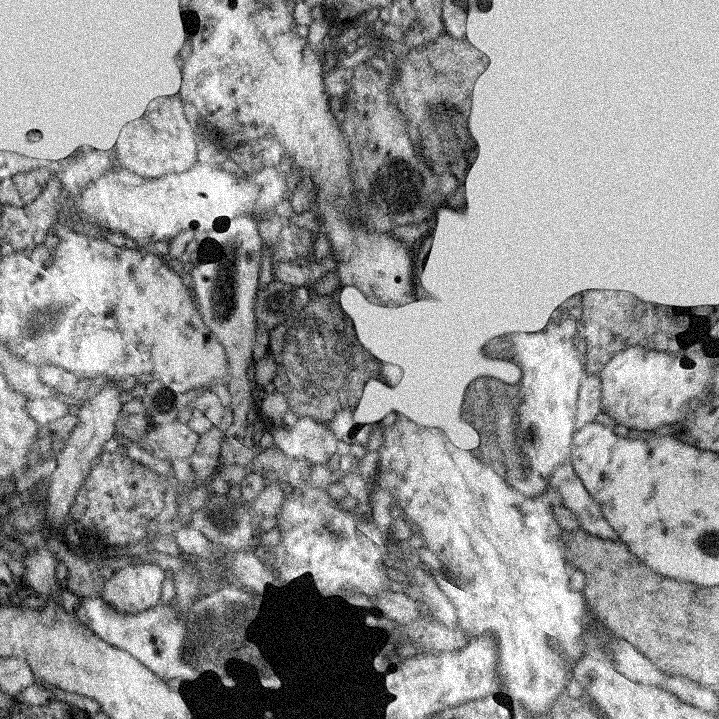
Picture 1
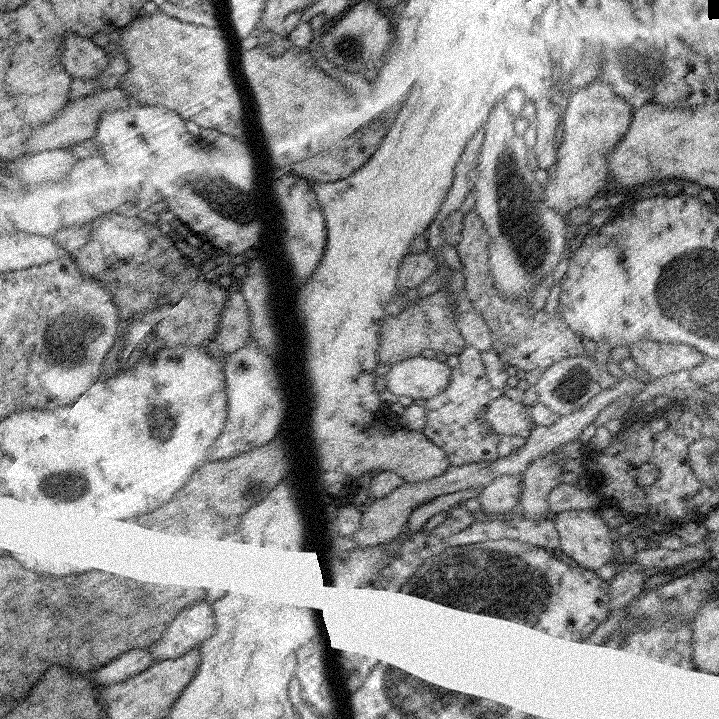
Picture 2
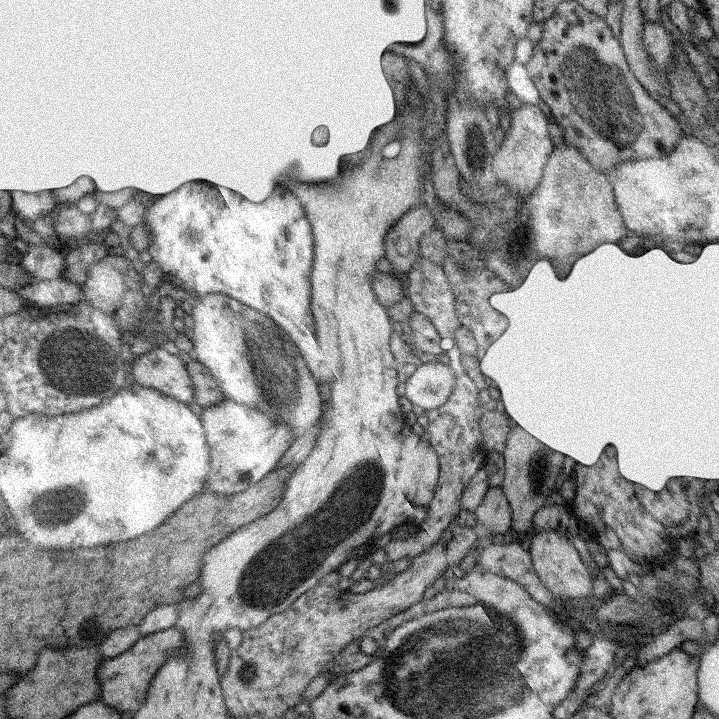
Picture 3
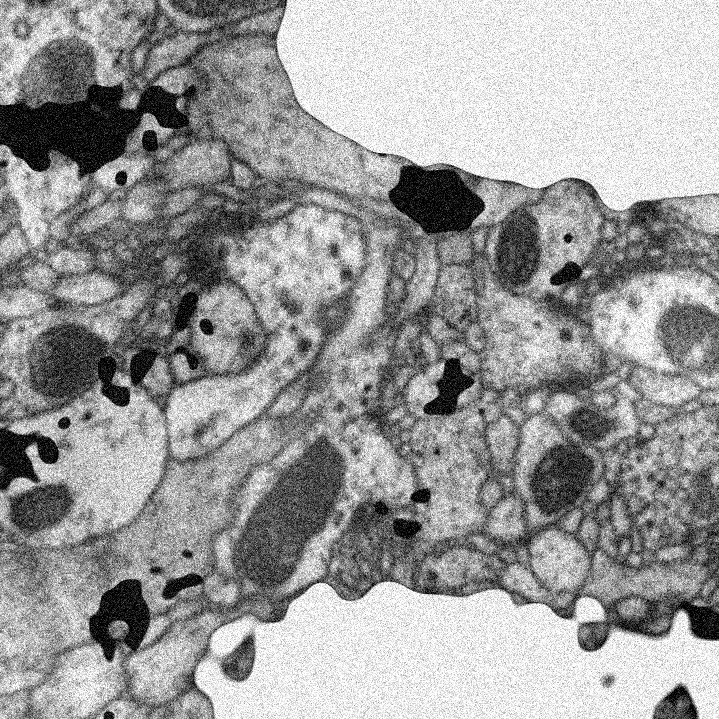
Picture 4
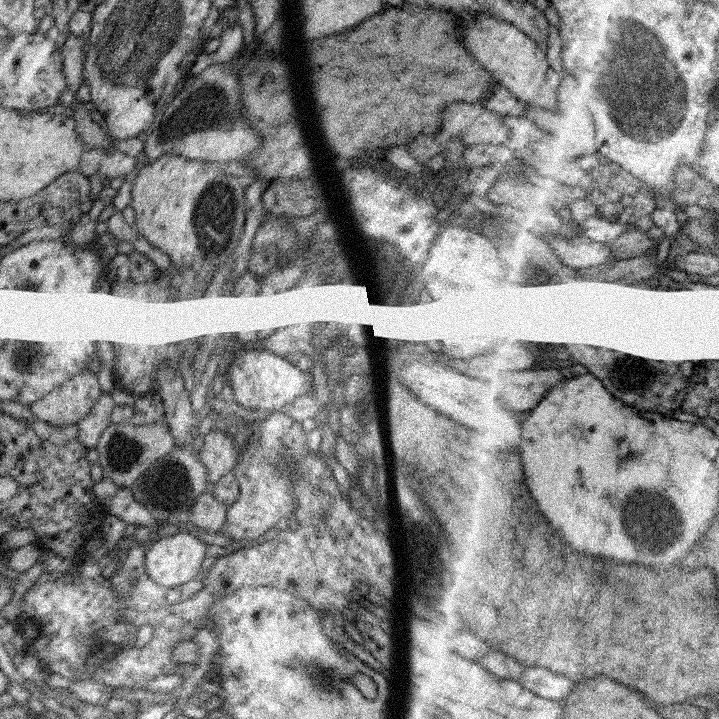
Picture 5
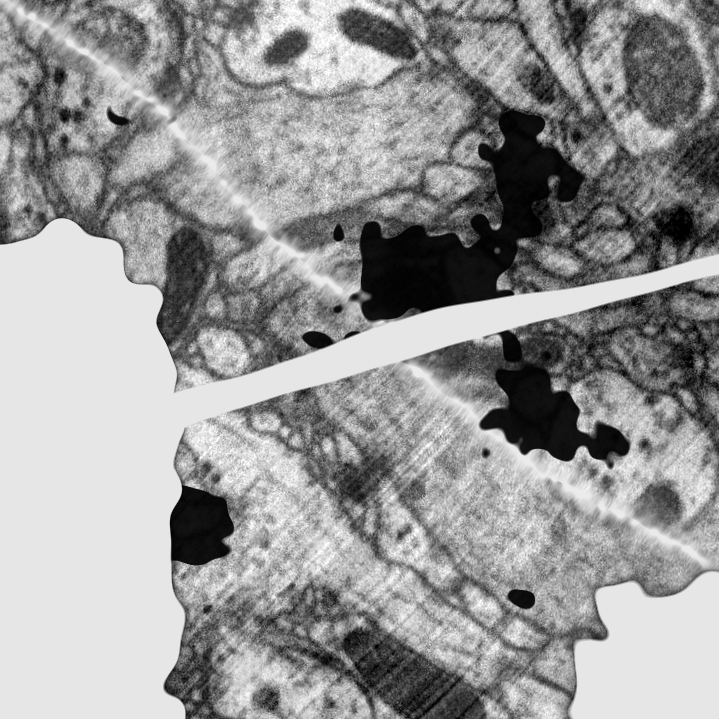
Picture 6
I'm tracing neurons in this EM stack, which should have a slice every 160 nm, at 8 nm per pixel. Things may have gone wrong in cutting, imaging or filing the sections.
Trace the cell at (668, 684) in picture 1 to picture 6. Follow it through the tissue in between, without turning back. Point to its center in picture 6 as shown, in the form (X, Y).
(514, 632)

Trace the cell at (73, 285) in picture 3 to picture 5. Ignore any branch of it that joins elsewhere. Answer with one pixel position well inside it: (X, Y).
(577, 253)

